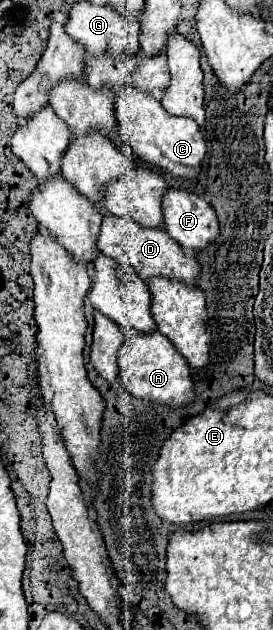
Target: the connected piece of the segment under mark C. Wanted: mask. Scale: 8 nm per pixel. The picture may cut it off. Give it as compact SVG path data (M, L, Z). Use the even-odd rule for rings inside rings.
M123 85L115 95L115 115L123 141L133 147L141 161L161 167L175 177L195 179L199 175L207 145L199 125L193 119L165 113L159 99L155 99L151 93L145 93L143 89L137 89L135 85Z

